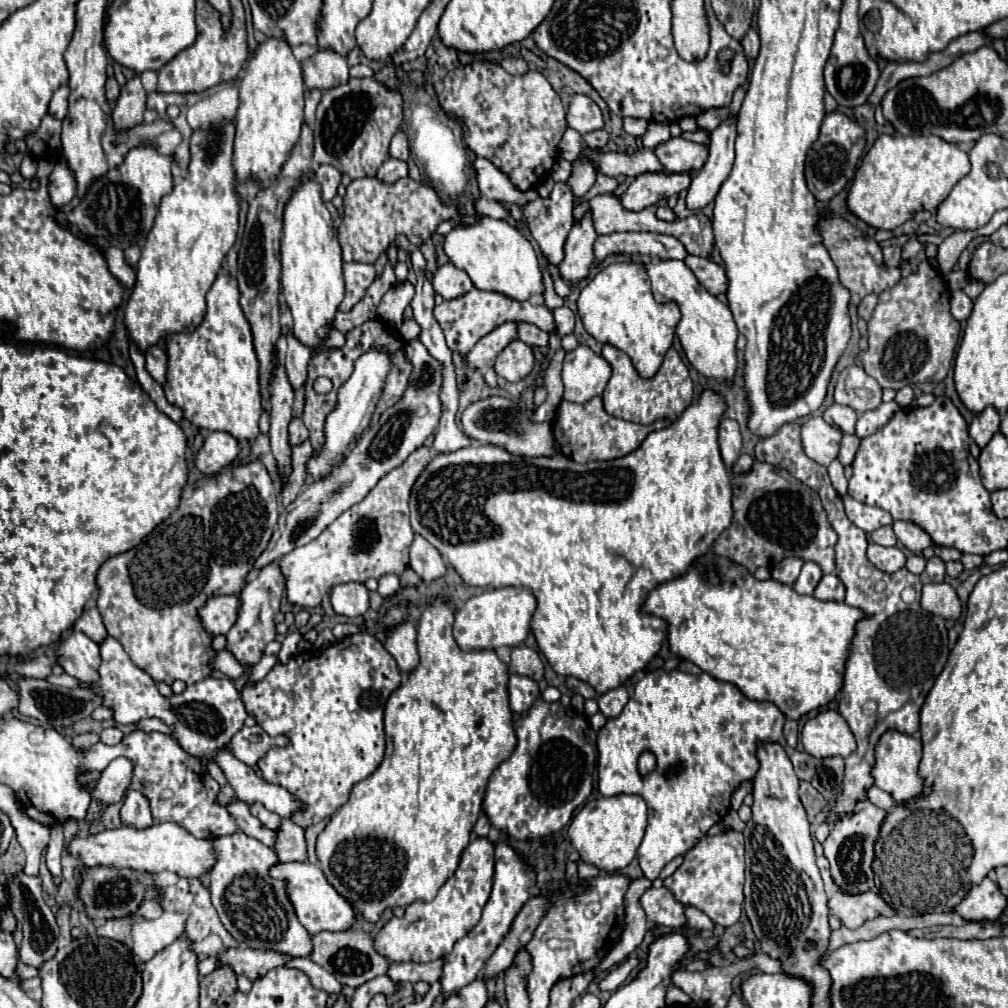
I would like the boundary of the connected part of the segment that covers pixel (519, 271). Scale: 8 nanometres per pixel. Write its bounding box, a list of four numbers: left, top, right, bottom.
[444,217,542,301]

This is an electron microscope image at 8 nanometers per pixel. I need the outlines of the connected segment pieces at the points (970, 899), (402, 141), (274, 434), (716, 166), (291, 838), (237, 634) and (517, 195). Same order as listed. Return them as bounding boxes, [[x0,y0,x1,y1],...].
[[954,877,1006,921],[390,131,410,161],[270,363,294,485],[686,115,738,209],[274,819,308,863],[226,563,286,665],[474,159,538,203]]

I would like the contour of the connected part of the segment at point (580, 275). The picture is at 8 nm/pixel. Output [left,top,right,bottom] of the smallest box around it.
[560,211,598,283]

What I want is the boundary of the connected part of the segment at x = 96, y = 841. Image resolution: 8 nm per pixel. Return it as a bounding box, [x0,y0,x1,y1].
[68,823,216,877]

